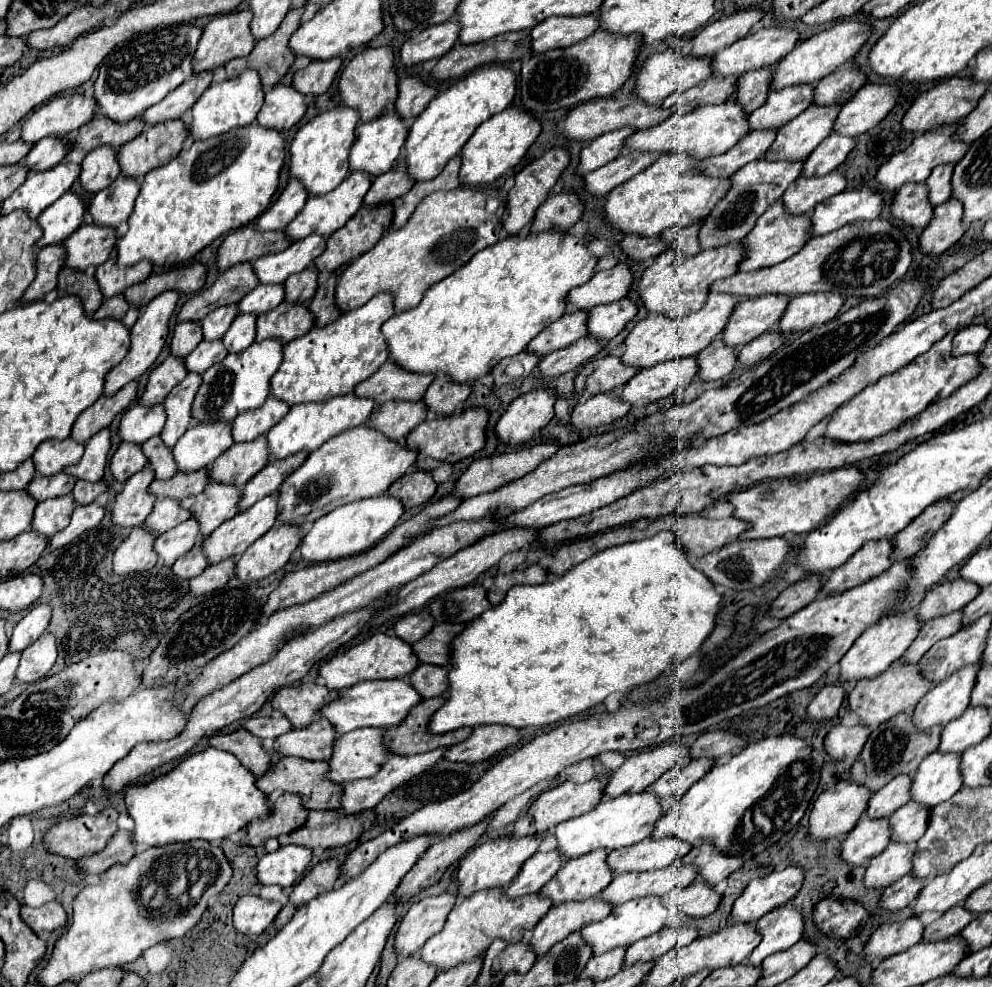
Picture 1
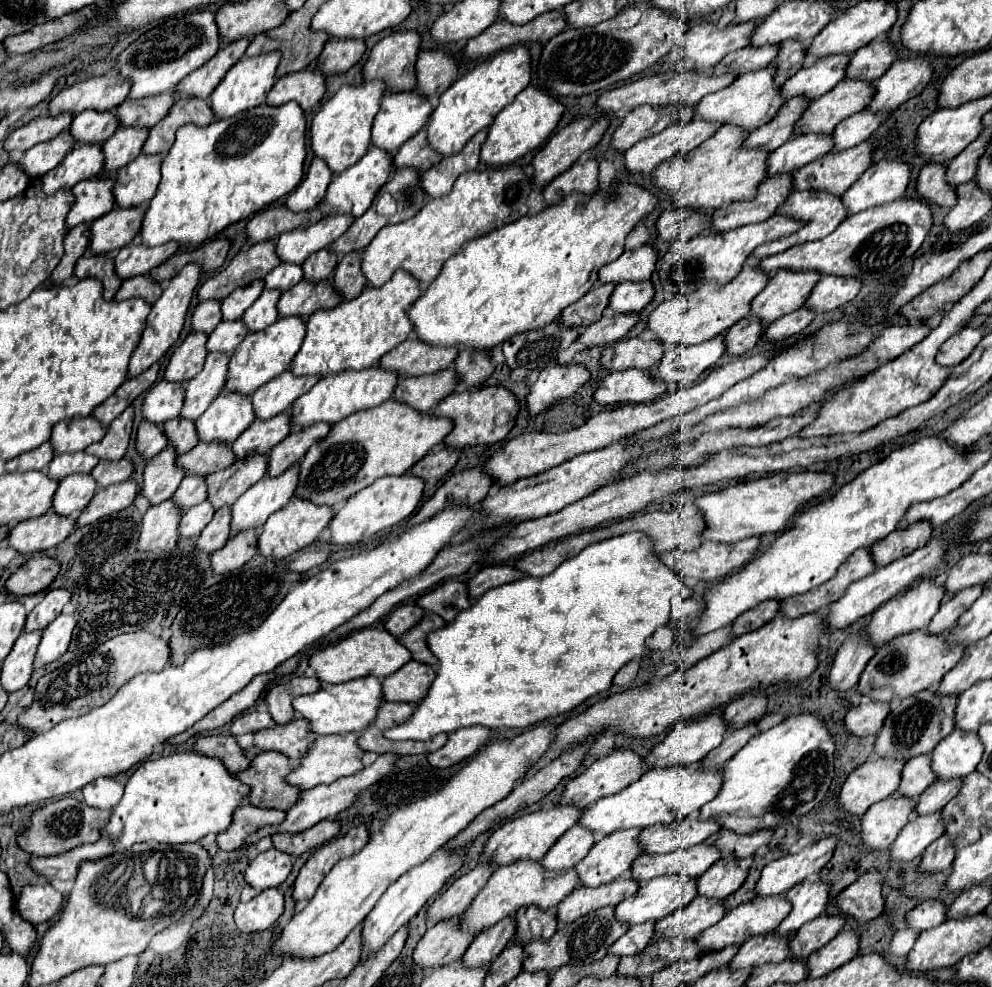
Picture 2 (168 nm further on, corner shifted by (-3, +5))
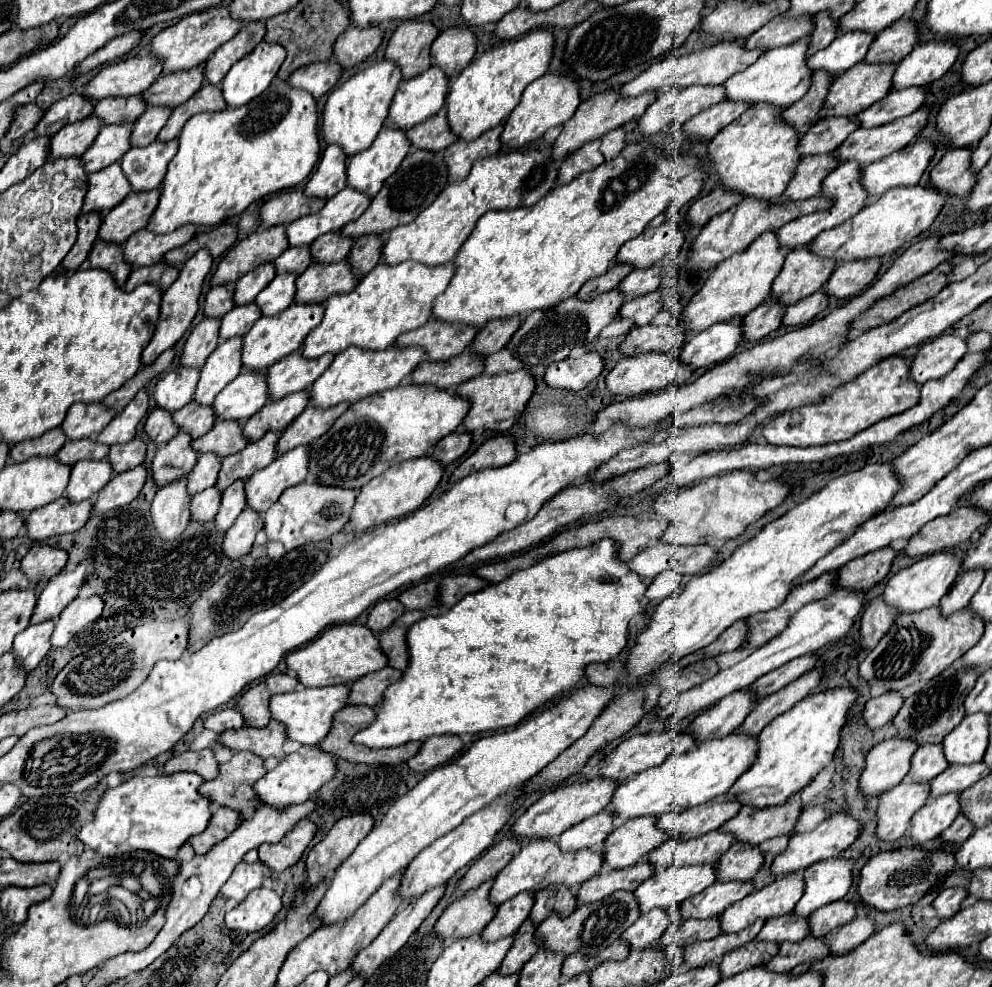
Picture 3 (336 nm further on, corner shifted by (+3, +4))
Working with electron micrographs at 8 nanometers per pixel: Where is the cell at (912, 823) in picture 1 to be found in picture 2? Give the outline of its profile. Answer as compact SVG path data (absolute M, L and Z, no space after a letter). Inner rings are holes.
M949 780L949 782L933 782L919 798L915 804L915 814L925 816L925 814L935 814L939 808L943 808L961 788L961 780Z

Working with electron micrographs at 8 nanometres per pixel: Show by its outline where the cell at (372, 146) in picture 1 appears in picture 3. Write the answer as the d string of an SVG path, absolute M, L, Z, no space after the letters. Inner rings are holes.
M431 65L427 73L401 81L389 109L389 125L411 129L435 115L443 105L451 79L443 69Z

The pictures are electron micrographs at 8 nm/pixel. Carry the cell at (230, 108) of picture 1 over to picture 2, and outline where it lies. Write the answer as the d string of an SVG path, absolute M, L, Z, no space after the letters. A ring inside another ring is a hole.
M269 52L263 56L255 56L255 58L241 58L227 74L225 78L219 82L219 86L213 90L213 94L209 96L209 106L215 114L215 118L225 120L231 118L239 112L251 110L255 106L261 106L269 94L269 90L275 84L275 68L279 64L279 52Z

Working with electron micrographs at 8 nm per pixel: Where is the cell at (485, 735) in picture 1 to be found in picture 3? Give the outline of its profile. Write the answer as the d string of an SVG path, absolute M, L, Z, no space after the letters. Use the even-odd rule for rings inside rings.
M439 735L439 737L429 737L421 743L421 749L415 757L407 761L407 765L413 771L429 771L433 767L439 767L447 763L453 755L457 755L463 747L463 741L457 735Z

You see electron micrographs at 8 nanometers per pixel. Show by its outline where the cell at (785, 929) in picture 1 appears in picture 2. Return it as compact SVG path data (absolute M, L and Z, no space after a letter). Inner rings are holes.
M809 878L797 884L795 888L787 890L785 900L791 902L793 910L775 930L775 934L787 938L789 934L795 934L807 922L819 918L825 912L827 898L829 898L829 886L817 878Z

